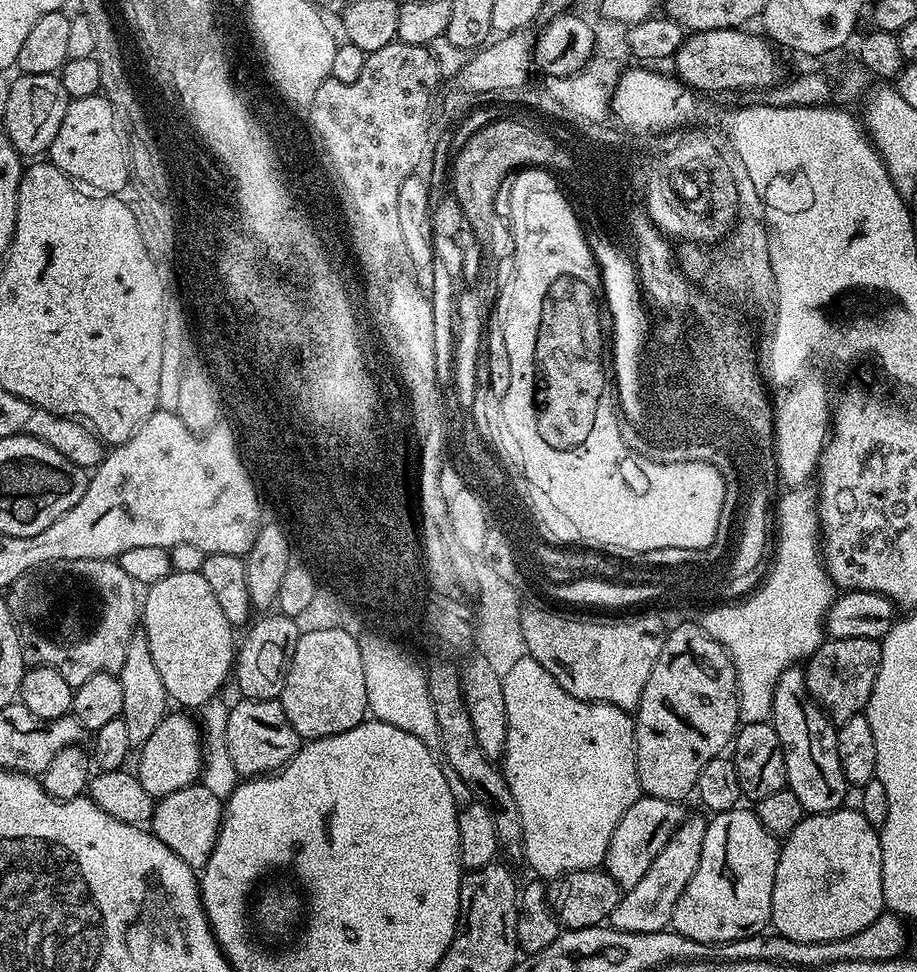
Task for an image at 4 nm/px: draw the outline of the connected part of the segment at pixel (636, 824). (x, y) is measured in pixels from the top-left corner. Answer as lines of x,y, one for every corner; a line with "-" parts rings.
641,795
640,799
633,802
630,810
622,814
622,822
614,826
614,834
610,834
610,844
602,861
603,871
608,873
610,879
621,890
638,886
642,874
650,870
650,862
662,854
666,842
678,831
686,819
685,805
675,800
662,800
653,796

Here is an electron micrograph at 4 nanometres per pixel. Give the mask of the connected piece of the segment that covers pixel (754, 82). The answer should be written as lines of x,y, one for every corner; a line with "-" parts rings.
723,28
722,30
706,30
705,32
693,32
685,35
682,46
676,51
674,57
674,75
676,79
681,80
688,88
691,88
693,92
697,94
705,94
704,92
752,92
755,88
759,90
769,90
781,83
782,77
780,77
780,60
776,57
777,49
773,47
771,43
763,35
748,32
752,30
745,30
744,28

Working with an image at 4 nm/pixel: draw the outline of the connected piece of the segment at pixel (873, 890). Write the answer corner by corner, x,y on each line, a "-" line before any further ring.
855,807
805,815
780,844
772,890
772,923
777,933
794,942
830,942
866,930
885,911
882,894
880,833

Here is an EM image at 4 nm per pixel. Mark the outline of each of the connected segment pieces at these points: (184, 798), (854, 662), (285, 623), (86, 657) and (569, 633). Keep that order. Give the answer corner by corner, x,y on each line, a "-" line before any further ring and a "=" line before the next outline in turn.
197,782
182,790
174,790
174,794
161,796
155,801
150,831
170,850
174,850
174,854
178,854
182,862
186,862
194,870
200,870
207,864
214,850
223,819
224,804
=
870,638
825,639
819,650
809,656
803,665
804,681
808,695
823,708
828,719
837,725
844,724
851,716
859,716
868,707
868,699
874,690
874,678
878,678
880,665
880,641
=
283,614
272,615
261,615
260,621
247,629
249,632
245,634
244,641
239,641
236,649
234,680
236,676
236,688
245,700
275,700
284,689
284,679
301,631
293,617
=
59,560
45,564
15,580
7,589
6,599
25,665
58,670
73,686
94,678
94,674
119,674
122,670
126,646
138,626
138,585
116,560
=
535,606
528,613
527,638
525,642
527,655
538,661
545,670
555,678
556,681
570,694
579,700
591,700
598,704
613,704
618,706
623,712
635,713
638,702
642,698
642,690
646,690
646,678
650,678
650,670
654,670
654,662
658,662
658,654
662,654
662,646
666,635
666,627
656,616
632,616
629,620
579,620
576,616
563,616
560,612
547,612
541,606

